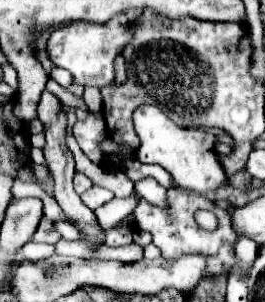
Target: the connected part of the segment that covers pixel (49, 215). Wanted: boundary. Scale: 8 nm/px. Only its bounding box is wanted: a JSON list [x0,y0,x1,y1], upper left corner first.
[43,196,67,220]

